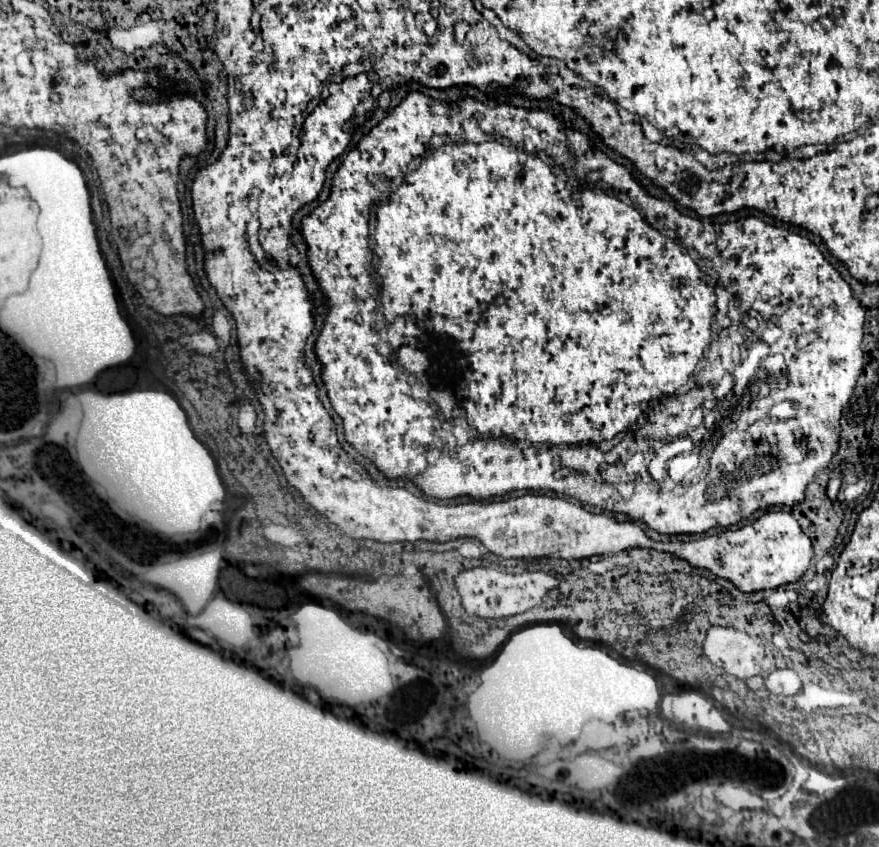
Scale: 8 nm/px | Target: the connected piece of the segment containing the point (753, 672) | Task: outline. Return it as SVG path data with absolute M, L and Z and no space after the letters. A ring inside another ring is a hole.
M721 626L707 630L703 652L715 666L741 680L761 674L761 662L765 658L765 650L761 650L749 634Z

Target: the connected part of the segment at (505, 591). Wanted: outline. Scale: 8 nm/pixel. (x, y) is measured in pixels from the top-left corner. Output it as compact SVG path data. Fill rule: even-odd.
M473 568L473 570L463 570L455 578L455 584L461 596L461 604L469 614L475 614L479 618L503 618L503 616L515 616L539 606L543 596L551 588L559 586L559 580L547 572L505 574L493 568Z

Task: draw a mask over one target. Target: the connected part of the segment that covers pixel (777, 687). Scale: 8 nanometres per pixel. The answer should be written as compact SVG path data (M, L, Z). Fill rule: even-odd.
M775 670L765 678L765 686L773 694L795 696L801 690L801 678L793 670Z

